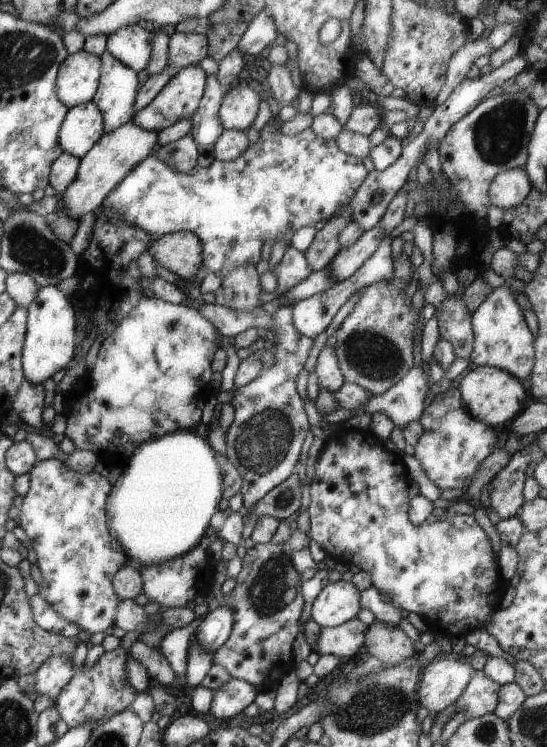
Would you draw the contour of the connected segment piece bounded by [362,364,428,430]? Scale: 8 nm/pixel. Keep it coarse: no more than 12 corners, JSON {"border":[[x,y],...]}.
{"border":[[410,372],[388,392],[372,396],[362,410],[386,412],[404,430],[424,412],[428,380]]}

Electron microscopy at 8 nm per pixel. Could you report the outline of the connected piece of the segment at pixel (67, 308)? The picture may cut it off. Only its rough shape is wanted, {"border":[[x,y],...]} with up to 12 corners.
{"border":[[56,284],[28,306],[23,373],[42,384],[75,356],[75,309]]}

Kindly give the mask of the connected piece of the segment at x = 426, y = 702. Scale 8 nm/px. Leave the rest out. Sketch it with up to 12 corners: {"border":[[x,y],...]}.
{"border":[[472,663],[423,664],[418,698],[439,713],[462,696]]}

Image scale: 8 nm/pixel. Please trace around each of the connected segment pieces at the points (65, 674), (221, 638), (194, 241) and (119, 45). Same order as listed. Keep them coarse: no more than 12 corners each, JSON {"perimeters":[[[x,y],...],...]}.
{"perimeters":[[[72,656],[36,670],[36,694],[56,700],[76,674]],[[220,604],[207,610],[195,634],[202,652],[226,642],[234,614]],[[196,234],[161,236],[147,250],[157,264],[188,280],[203,265]],[[139,23],[107,36],[106,51],[134,72],[152,56],[153,32]]]}

